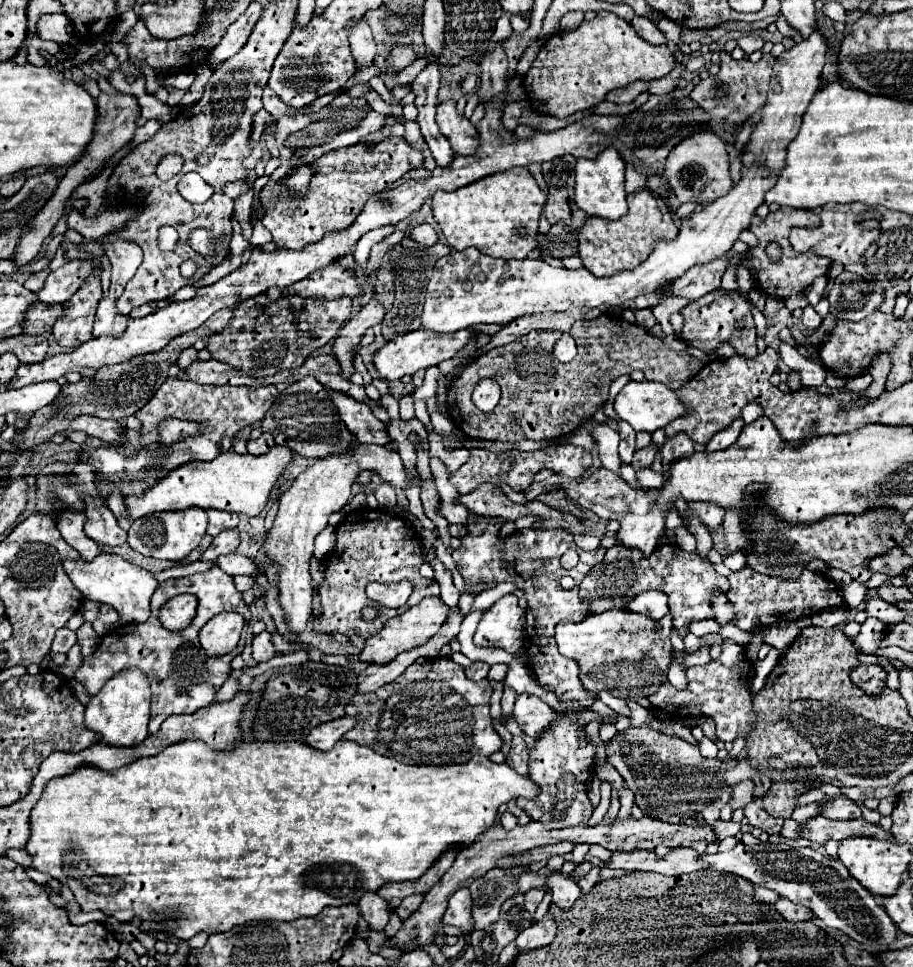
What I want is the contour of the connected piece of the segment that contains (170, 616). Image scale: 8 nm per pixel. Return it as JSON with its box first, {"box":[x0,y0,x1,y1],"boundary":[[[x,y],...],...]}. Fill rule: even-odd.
{"box":[161,595,197,631],"boundary":[[[177,595],[171,601],[167,601],[167,605],[161,609],[161,623],[165,629],[181,631],[193,621],[195,609],[197,609],[195,595]]]}

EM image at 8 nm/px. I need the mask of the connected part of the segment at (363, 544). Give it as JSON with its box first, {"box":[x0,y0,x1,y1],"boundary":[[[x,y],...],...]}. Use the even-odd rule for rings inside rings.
{"box":[313,509,439,637],"boundary":[[[359,509],[345,517],[337,527],[337,545],[333,555],[325,561],[325,585],[319,589],[323,603],[323,615],[313,619],[317,633],[343,633],[347,637],[361,635],[371,637],[379,633],[387,619],[401,613],[401,609],[379,607],[365,595],[365,587],[371,581],[401,581],[409,579],[413,583],[413,593],[403,609],[417,605],[423,597],[437,597],[439,585],[433,579],[419,575],[419,565],[425,561],[419,535],[391,511],[369,511]],[[367,605],[379,607],[379,617],[375,621],[361,619],[361,609]]]}

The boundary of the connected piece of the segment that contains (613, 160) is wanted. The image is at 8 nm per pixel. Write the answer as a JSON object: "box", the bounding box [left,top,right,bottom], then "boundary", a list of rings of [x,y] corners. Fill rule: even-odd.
{"box":[575,147,627,219],"boundary":[[[615,147],[603,149],[595,159],[577,159],[575,165],[575,203],[589,217],[619,219],[627,213],[627,199],[623,189],[625,163]]]}

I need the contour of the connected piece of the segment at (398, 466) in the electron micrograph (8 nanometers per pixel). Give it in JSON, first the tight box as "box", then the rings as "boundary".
{"box":[355,445,421,487],"boundary":[[[359,445],[355,449],[355,459],[359,459],[361,471],[373,471],[377,473],[383,481],[391,483],[393,487],[407,487],[407,485],[421,485],[419,475],[409,477],[403,471],[403,463],[397,451],[385,449],[381,445]]]}

